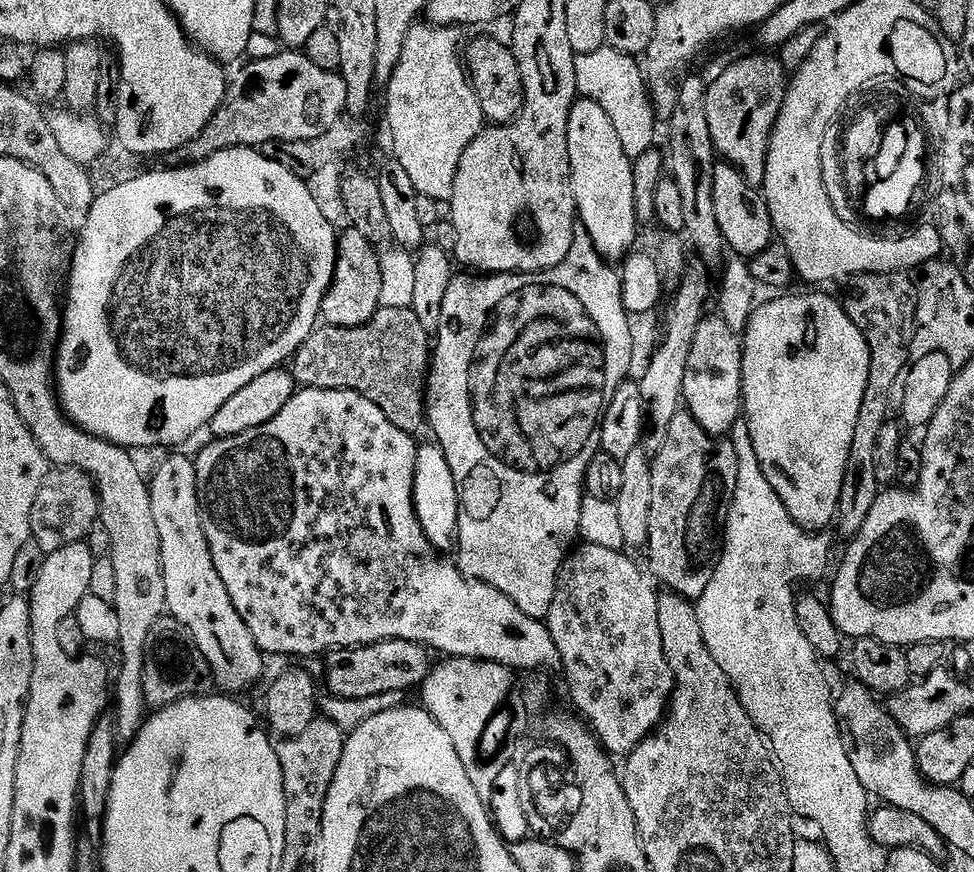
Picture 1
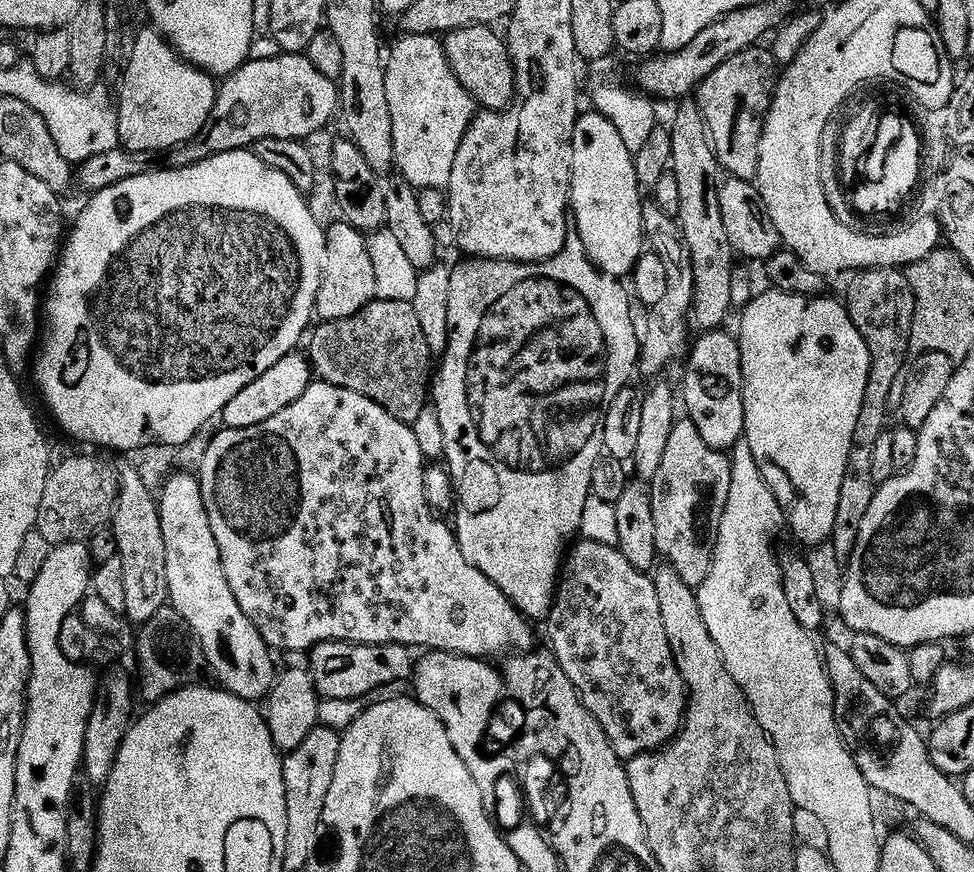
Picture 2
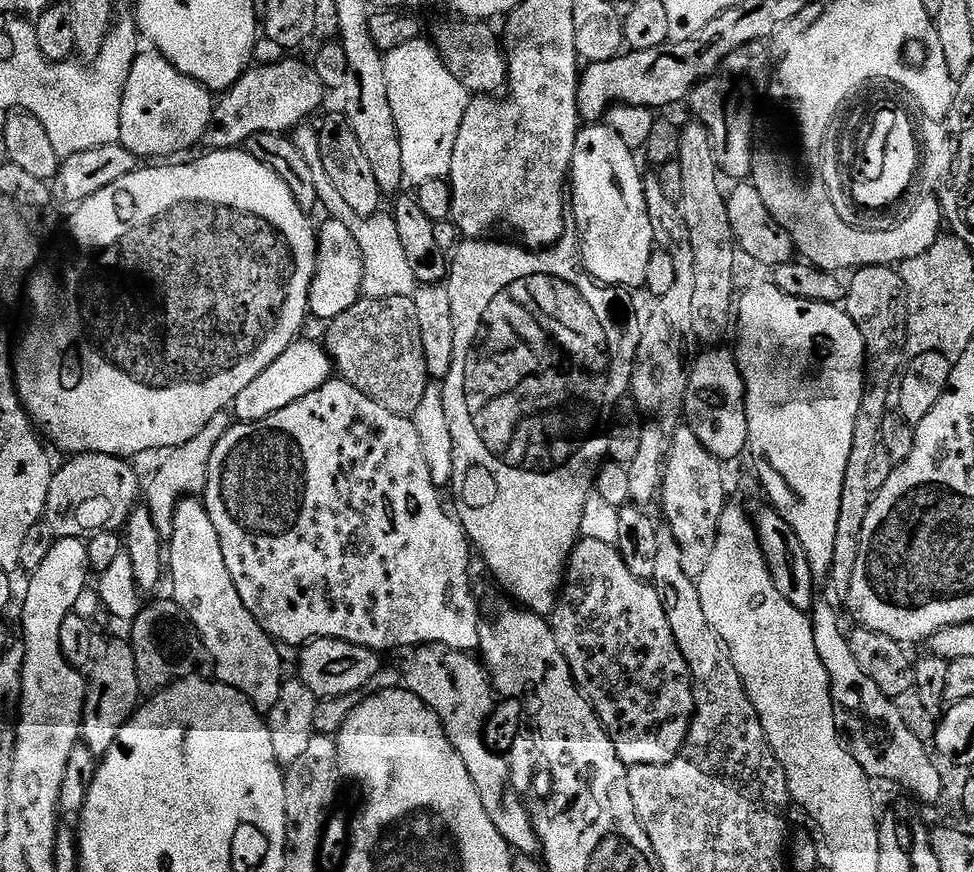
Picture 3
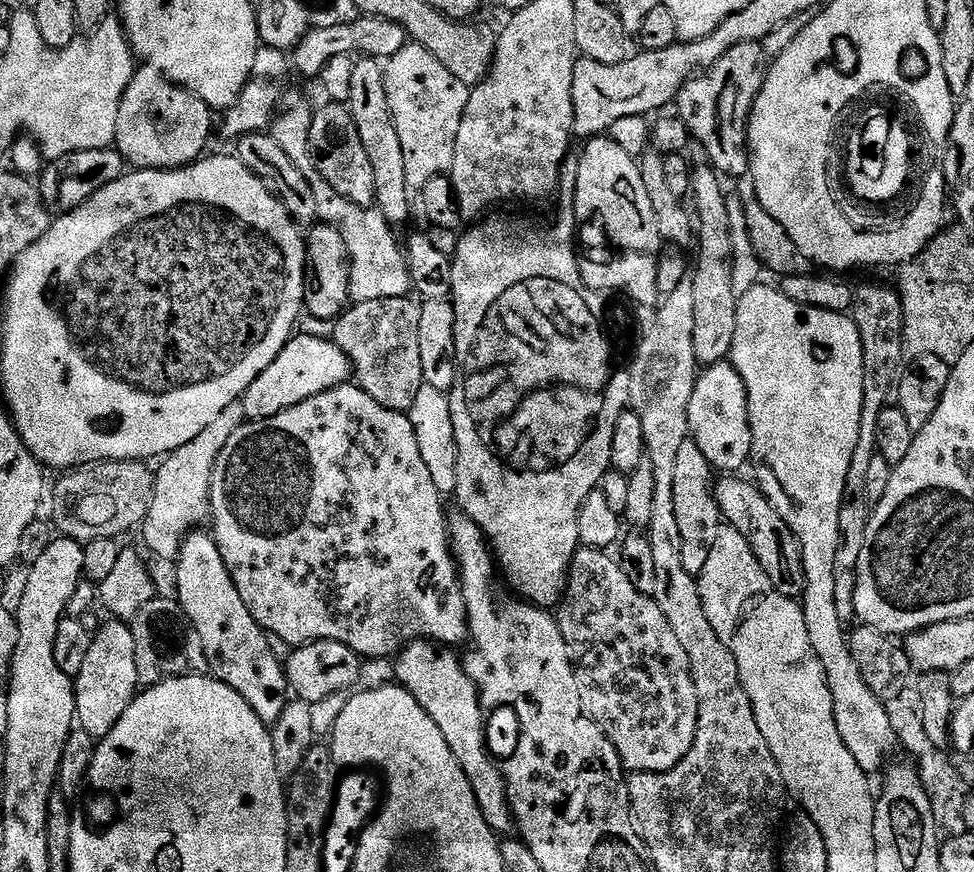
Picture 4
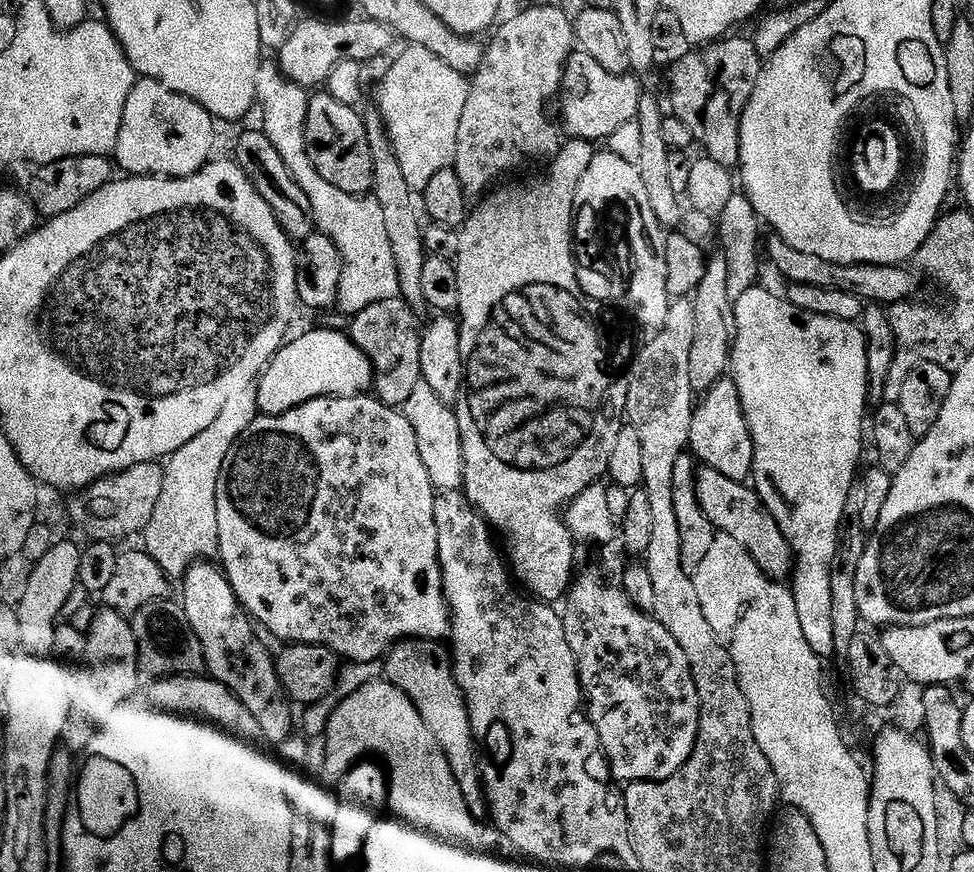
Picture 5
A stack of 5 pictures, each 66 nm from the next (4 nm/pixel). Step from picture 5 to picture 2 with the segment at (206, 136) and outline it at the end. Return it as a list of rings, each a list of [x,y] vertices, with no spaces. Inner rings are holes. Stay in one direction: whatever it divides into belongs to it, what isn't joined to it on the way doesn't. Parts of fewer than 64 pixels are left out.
[[[145,26],[136,36],[120,100],[118,96],[121,145],[130,152],[164,152],[190,142],[210,118],[217,91],[213,77],[183,60],[155,28]]]

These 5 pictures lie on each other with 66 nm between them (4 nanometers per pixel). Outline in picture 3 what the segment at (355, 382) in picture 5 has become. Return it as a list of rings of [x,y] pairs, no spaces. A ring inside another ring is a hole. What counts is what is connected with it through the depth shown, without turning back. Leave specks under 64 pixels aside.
[[[305,338],[297,339],[284,351],[242,394],[238,394],[234,401],[234,416],[239,423],[253,424],[259,420],[270,418],[270,414],[278,414],[278,410],[286,410],[294,402],[306,398],[314,390],[318,390],[327,380],[333,379],[334,369],[332,359],[319,343],[311,344]]]

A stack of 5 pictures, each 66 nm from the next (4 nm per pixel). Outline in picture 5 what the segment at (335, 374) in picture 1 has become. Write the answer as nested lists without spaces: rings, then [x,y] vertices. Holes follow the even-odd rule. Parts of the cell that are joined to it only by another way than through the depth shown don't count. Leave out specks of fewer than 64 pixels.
[[[400,296],[374,302],[361,312],[351,317],[352,341],[368,356],[372,363],[375,395],[383,404],[403,406],[414,386],[421,380],[422,358],[420,357],[420,340],[422,324],[416,320],[418,313]]]

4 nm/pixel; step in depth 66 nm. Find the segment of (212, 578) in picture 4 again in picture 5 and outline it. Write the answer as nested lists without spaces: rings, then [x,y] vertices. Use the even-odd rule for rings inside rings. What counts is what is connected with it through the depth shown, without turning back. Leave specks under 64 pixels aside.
[[[193,564],[182,581],[182,603],[186,610],[186,618],[190,618],[192,635],[198,645],[199,655],[200,652],[204,655],[211,679],[226,682],[239,696],[240,701],[252,711],[259,735],[265,736],[272,746],[278,746],[285,738],[293,735],[293,705],[284,690],[284,685],[280,683],[273,653],[268,653],[267,646],[256,637],[257,625],[240,605],[240,600],[232,589],[232,583],[224,575],[223,567],[213,564]]]

